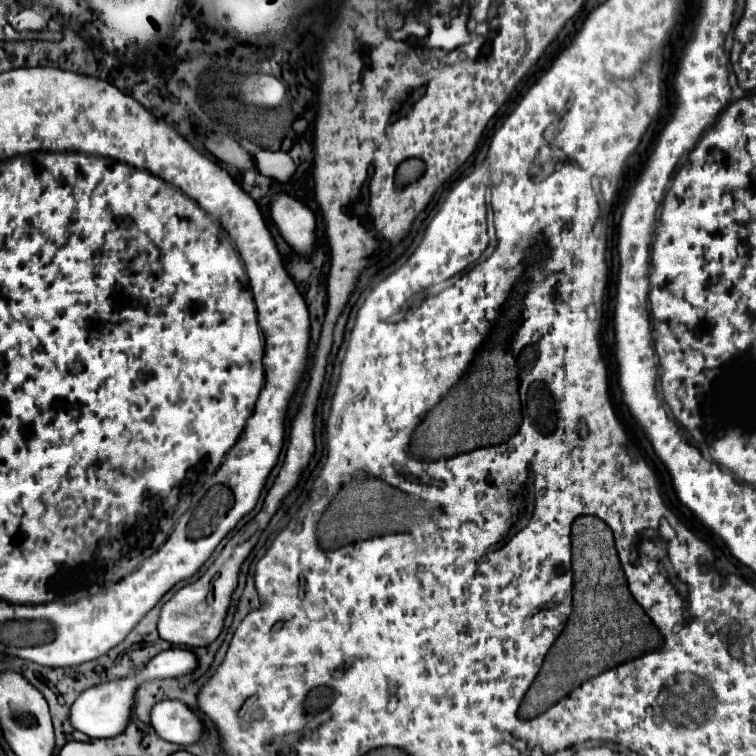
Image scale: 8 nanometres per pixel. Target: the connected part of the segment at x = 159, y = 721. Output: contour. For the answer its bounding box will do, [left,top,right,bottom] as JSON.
[151,700,205,746]

